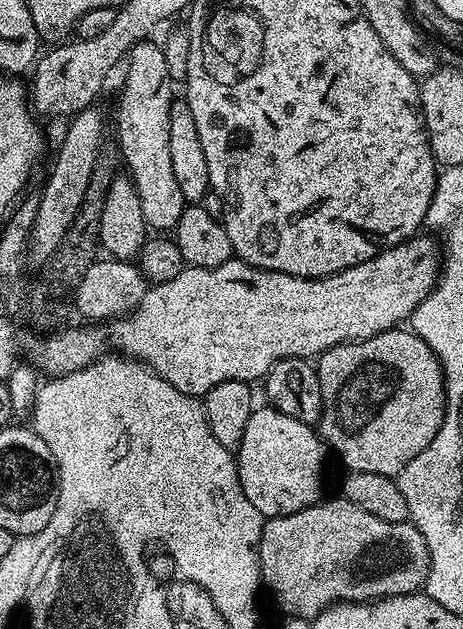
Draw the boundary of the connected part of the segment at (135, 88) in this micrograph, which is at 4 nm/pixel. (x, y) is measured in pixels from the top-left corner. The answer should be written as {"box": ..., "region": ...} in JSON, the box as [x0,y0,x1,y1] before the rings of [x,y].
{"box":[117,38,187,230],"region":[[[146,38],[137,44],[131,51],[129,51],[127,57],[127,63],[124,65],[125,68],[125,89],[121,92],[121,97],[117,100],[117,144],[121,147],[121,156],[125,159],[124,171],[127,173],[130,180],[132,180],[135,190],[139,190],[139,203],[143,205],[143,218],[145,219],[146,225],[150,229],[161,228],[157,230],[173,230],[176,229],[179,218],[183,214],[183,210],[187,207],[187,201],[183,198],[183,190],[179,190],[179,181],[175,179],[175,173],[171,167],[171,145],[170,131],[171,131],[171,110],[173,109],[175,100],[173,96],[174,85],[171,83],[169,75],[167,74],[167,62],[163,62],[163,50],[161,44],[155,42],[152,39]]]}

